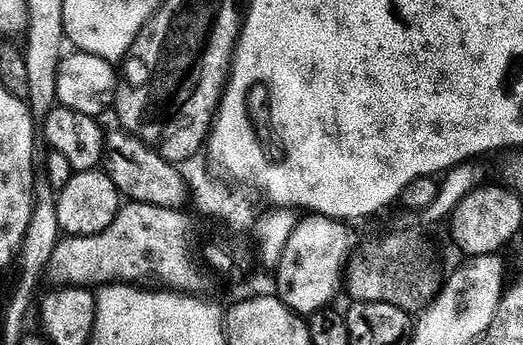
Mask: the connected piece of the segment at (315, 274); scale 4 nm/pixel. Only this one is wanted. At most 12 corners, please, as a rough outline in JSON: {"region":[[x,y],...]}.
{"region":[[307,214],[276,268],[277,296],[307,317],[335,302],[352,235]]}

